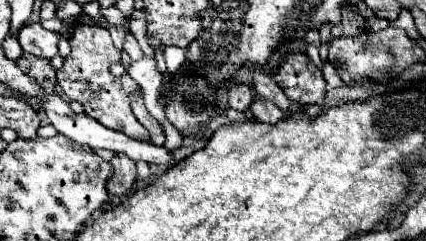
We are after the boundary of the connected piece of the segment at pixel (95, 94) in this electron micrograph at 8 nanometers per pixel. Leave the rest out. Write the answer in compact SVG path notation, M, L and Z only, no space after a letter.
M77 23L71 37L69 37L71 53L65 59L63 67L57 71L57 83L61 91L71 99L79 101L85 113L109 129L121 131L133 139L149 141L149 131L135 119L131 111L131 101L121 87L119 77L111 75L109 65L121 61L121 51L113 45L111 35L105 27L97 23Z

